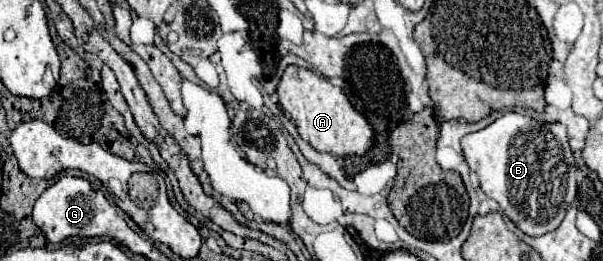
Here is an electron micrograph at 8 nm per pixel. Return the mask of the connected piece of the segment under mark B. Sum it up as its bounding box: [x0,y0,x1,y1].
[461,112,577,236]

